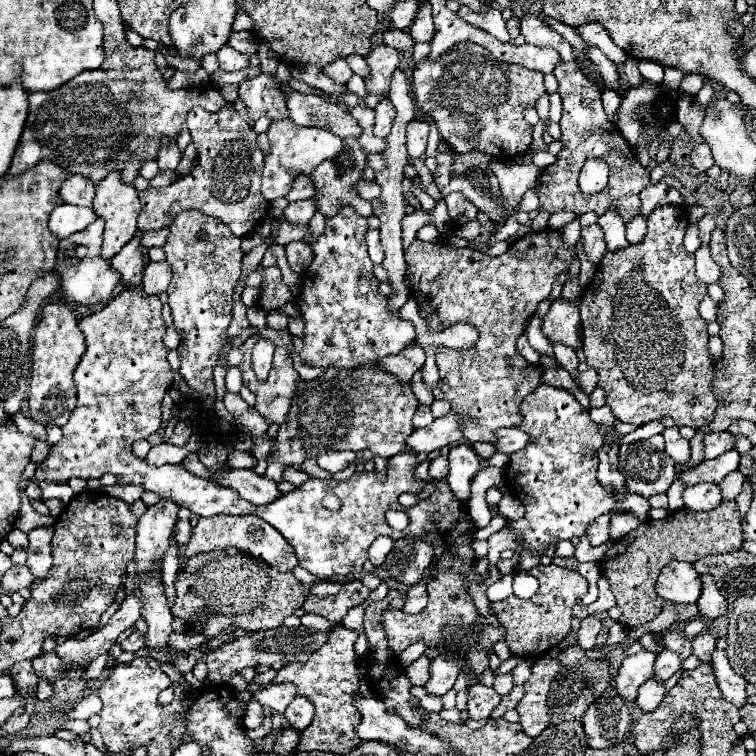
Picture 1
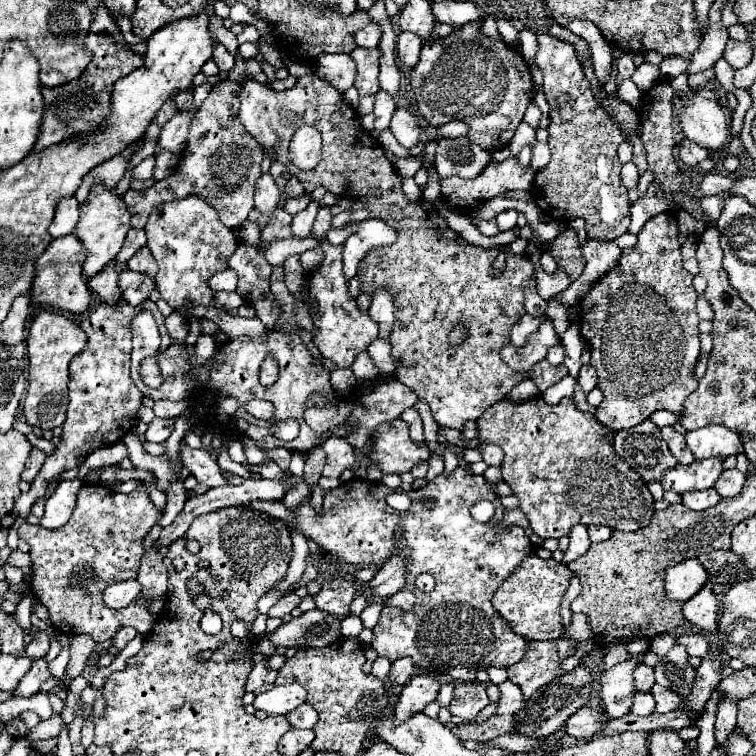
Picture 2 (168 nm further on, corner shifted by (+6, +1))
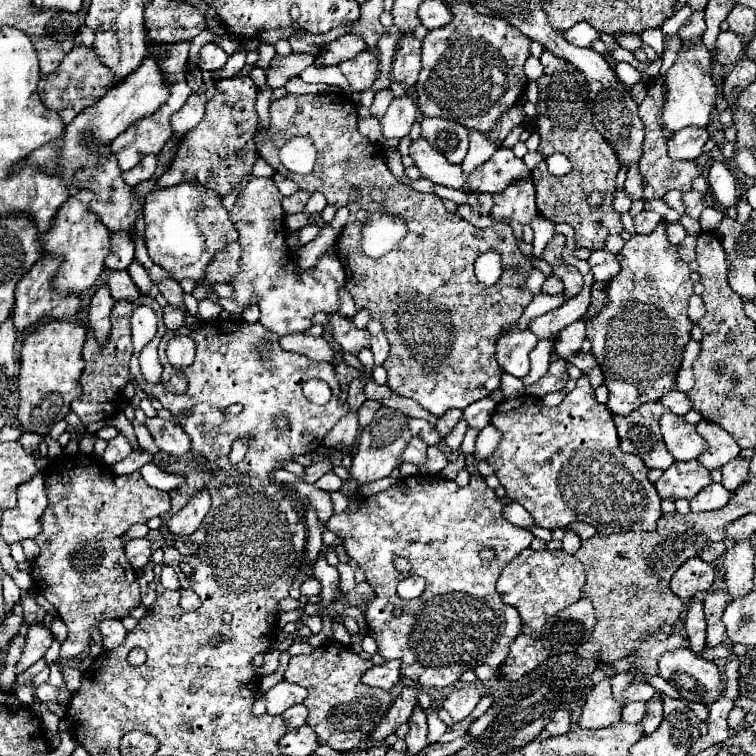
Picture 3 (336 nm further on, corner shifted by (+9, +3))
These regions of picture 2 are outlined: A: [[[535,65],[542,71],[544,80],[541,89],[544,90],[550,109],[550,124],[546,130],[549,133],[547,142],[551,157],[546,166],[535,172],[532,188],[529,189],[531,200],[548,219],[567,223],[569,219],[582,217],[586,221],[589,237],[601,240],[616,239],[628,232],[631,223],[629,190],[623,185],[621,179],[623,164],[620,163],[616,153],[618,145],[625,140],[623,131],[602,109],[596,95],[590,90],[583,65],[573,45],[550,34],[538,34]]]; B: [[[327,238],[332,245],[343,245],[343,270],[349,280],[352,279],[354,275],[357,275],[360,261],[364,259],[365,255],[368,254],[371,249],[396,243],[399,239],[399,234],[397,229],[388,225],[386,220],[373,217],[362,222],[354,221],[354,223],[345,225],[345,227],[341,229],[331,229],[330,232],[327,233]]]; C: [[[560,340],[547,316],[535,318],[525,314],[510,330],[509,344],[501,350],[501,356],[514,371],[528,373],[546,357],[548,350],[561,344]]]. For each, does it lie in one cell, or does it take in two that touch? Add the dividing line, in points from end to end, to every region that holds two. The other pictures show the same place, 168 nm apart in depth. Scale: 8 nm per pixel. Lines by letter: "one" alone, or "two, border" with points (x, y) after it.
A: one
B: two, border (361, 222), (353, 233), (343, 244)
C: two, border (547, 318), (530, 335), (519, 350), (509, 344)

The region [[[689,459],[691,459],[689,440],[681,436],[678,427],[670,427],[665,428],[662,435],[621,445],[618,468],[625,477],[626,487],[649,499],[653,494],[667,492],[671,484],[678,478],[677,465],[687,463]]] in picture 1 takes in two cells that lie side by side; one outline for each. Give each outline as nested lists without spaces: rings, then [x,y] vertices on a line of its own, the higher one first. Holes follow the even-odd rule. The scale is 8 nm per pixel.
[[[678,427],[665,428],[662,437],[665,441],[665,452],[677,462],[677,465],[687,463],[691,459],[689,440],[681,436]]]
[[[662,435],[621,445],[618,468],[625,477],[626,487],[647,499],[653,494],[667,492],[671,484],[678,478],[677,462],[665,452],[665,441]]]

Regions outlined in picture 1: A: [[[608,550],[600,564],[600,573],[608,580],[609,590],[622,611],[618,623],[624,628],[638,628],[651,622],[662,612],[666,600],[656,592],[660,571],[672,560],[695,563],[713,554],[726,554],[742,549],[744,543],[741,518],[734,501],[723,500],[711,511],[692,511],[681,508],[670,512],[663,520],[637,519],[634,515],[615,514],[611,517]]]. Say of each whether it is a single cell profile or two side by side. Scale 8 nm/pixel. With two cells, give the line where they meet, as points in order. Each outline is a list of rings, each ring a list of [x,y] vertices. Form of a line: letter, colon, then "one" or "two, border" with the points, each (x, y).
A: two, border (645, 519), (628, 533), (621, 535), (614, 541)

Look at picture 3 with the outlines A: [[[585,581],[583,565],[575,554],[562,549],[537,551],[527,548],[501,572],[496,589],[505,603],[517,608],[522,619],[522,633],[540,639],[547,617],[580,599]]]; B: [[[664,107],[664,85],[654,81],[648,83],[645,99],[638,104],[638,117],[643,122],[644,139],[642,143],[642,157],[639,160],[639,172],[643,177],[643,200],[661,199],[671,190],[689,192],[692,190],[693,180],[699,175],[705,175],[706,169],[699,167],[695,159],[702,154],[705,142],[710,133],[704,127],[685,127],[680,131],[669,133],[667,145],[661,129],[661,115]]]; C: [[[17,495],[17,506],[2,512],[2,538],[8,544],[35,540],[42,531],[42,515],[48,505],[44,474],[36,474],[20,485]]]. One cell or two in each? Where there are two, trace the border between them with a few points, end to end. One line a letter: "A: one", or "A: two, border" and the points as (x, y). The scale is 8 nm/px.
A: one
B: two, border (667, 145), (666, 152), (672, 158), (694, 160)
C: one

